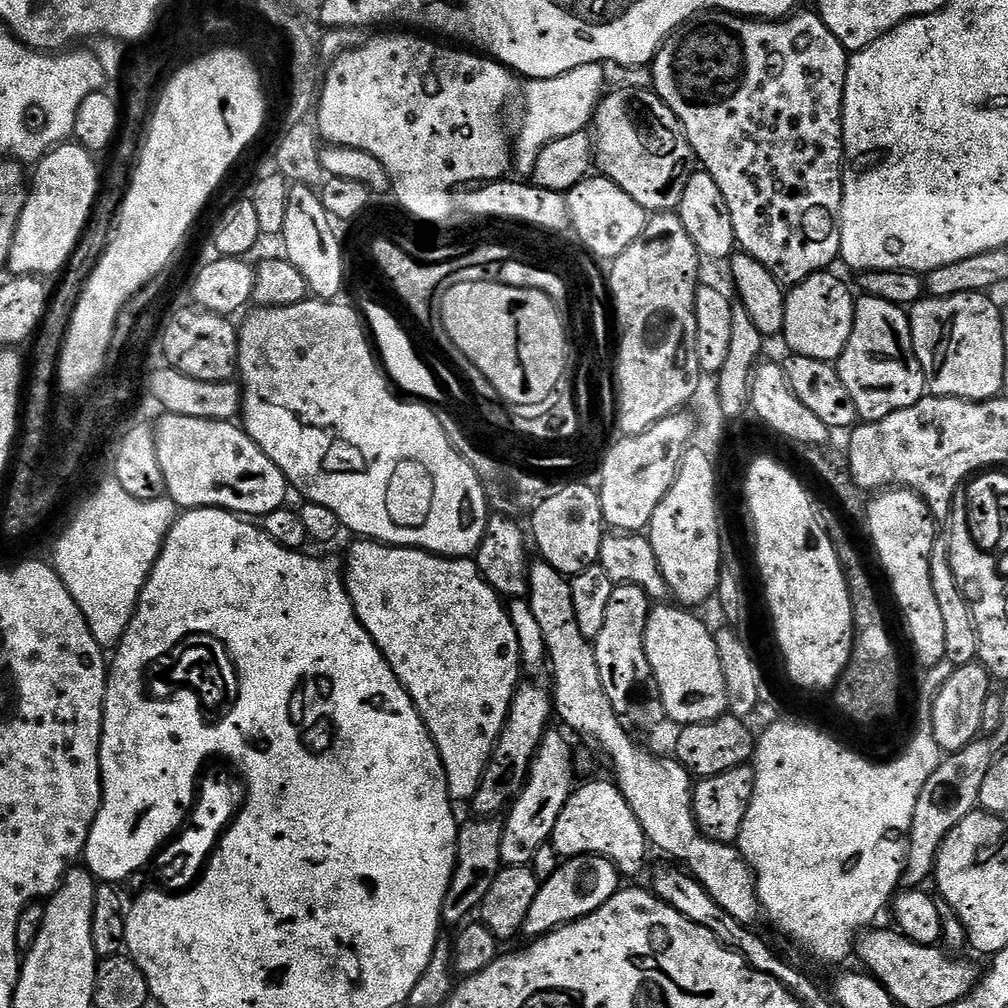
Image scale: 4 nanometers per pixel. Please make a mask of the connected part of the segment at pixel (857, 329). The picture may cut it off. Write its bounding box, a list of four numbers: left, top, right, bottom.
[838,295,926,421]

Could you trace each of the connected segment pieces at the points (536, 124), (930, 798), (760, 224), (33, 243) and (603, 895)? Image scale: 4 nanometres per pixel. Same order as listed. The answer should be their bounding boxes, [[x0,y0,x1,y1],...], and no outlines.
[[514,71,606,174],[906,738,998,886],[650,10,850,286],[6,142,102,276],[522,854,621,938]]

